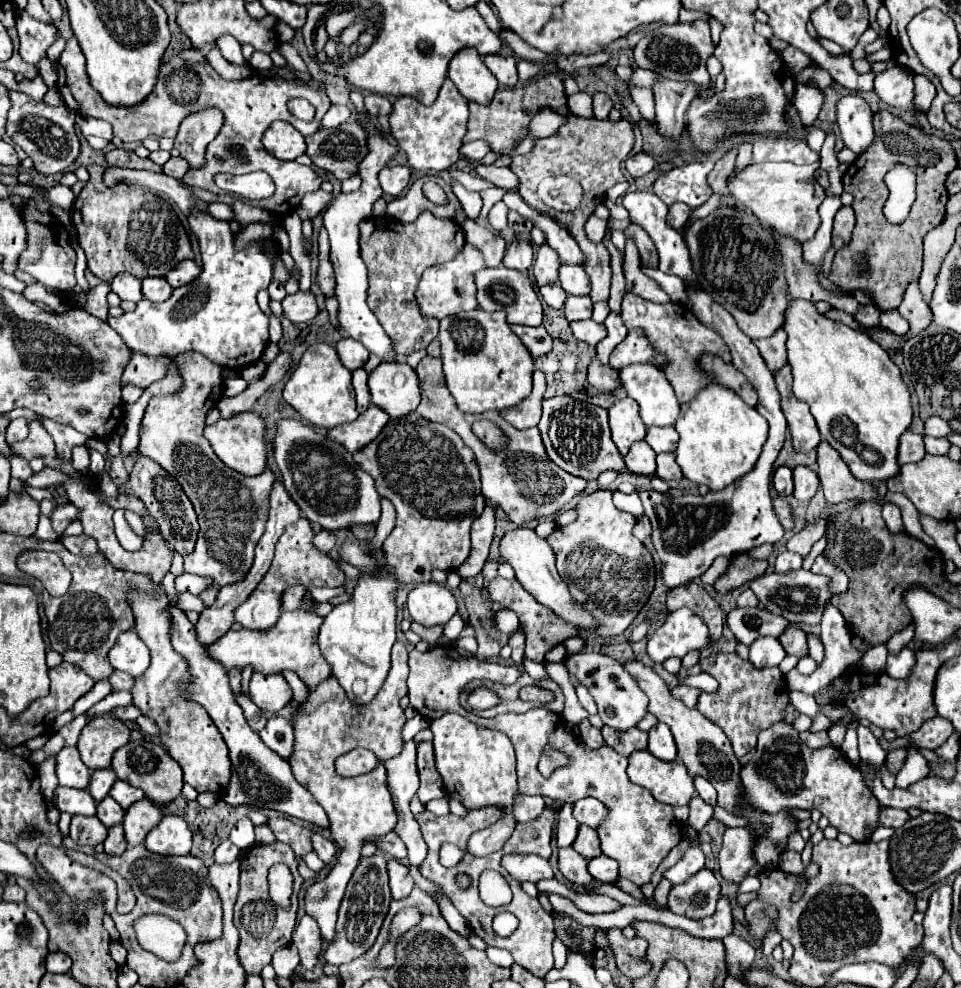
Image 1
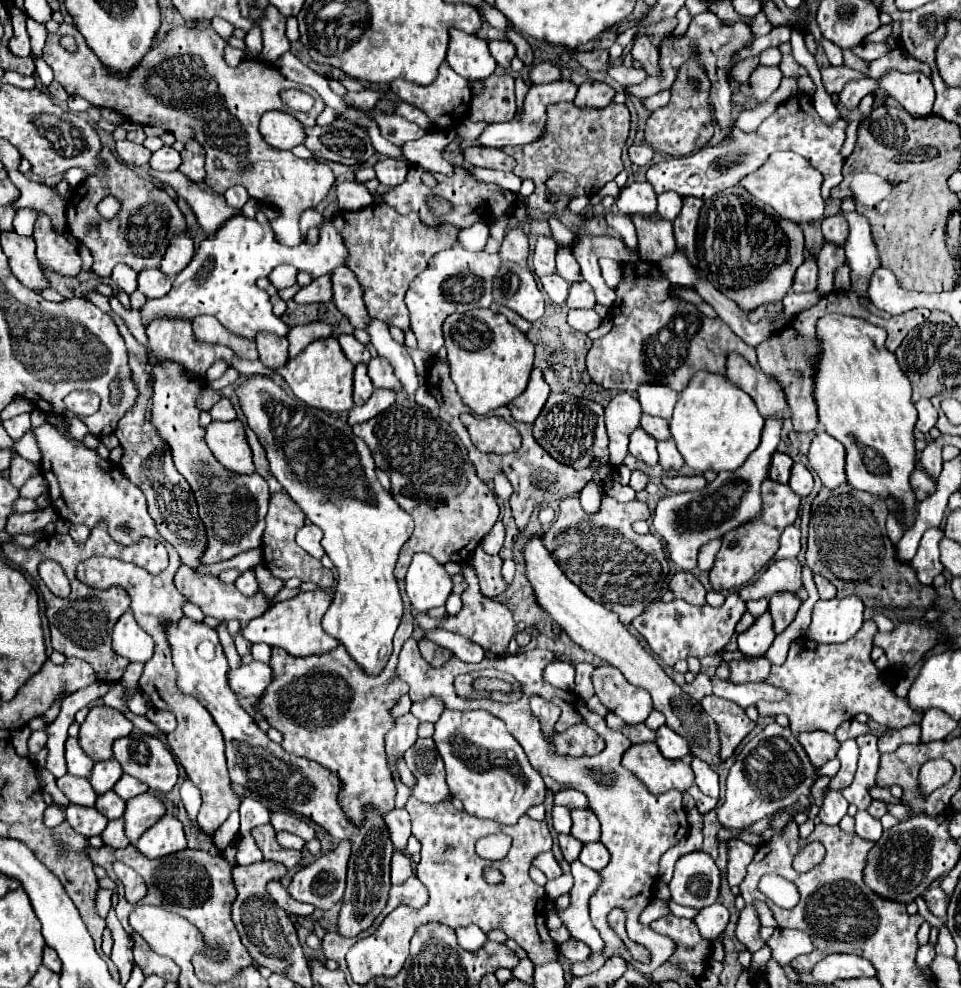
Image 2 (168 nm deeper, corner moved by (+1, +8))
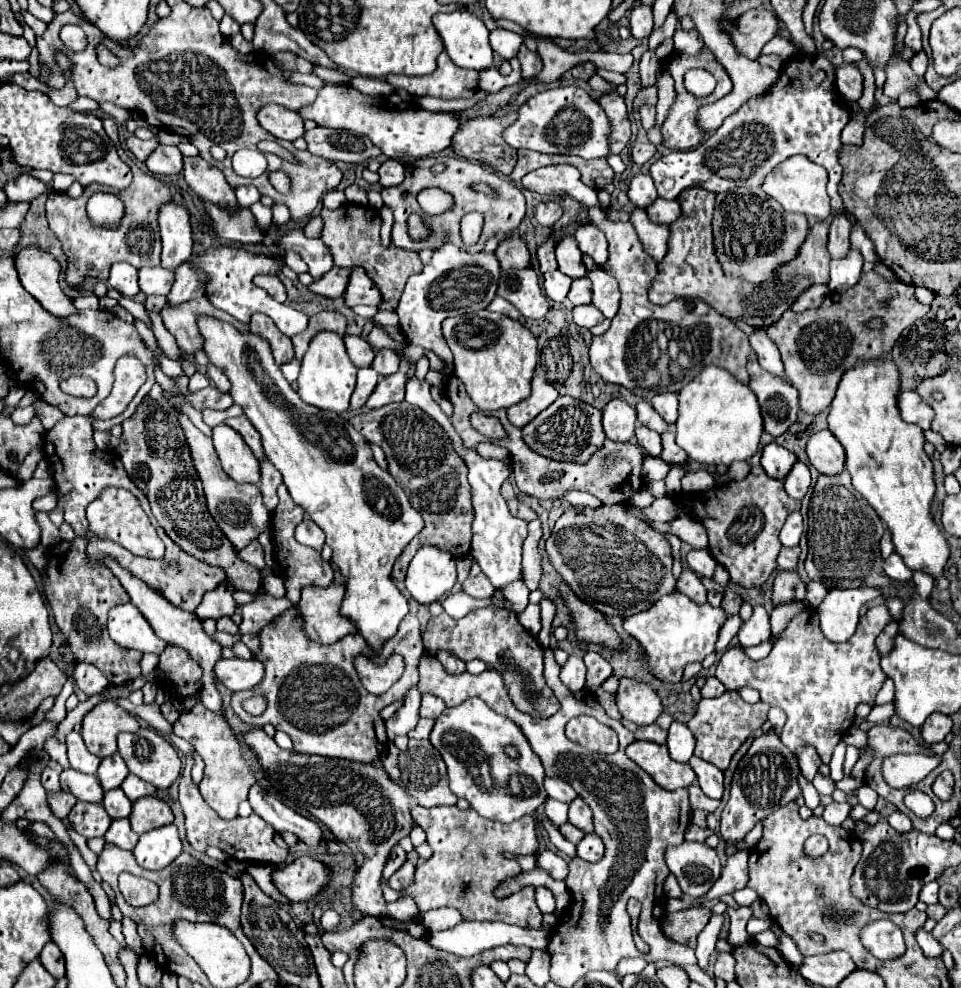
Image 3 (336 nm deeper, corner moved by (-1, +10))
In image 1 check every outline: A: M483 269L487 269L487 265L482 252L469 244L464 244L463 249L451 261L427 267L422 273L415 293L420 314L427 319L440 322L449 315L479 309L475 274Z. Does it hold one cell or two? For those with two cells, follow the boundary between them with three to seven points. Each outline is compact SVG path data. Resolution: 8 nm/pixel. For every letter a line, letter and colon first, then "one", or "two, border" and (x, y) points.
A: one

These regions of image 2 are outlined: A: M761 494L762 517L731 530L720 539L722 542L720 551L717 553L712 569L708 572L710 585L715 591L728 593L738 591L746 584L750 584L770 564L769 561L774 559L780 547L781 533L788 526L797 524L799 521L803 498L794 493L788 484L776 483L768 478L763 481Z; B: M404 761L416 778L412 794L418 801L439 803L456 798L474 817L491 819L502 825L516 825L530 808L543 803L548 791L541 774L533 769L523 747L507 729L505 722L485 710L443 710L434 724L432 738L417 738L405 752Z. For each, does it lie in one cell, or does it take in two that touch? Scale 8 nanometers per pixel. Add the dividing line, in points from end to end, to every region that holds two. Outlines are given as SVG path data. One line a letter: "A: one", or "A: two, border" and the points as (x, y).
A: one
B: two, border (432, 738), (445, 769), (445, 782), (451, 796)

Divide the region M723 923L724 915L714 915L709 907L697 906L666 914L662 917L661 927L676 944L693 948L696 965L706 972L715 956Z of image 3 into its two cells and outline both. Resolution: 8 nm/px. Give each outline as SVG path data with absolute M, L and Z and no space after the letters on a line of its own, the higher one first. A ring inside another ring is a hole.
M709 907L688 908L663 916L661 927L670 940L695 950L698 935L709 923L712 915L713 911Z
M712 915L709 923L698 935L697 948L694 950L697 958L696 965L705 972L709 969L712 957L715 956L715 947L720 938L723 923L724 915Z

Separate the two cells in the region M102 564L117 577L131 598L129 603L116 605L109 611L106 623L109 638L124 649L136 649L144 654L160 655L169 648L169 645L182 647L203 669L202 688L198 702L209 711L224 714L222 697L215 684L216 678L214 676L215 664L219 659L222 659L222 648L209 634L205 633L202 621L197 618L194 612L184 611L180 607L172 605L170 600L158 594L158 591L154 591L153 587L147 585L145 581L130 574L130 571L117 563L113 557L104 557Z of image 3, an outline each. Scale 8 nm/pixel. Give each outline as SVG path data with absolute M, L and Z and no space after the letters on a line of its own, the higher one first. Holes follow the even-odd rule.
M104 557L102 564L117 577L119 583L123 585L123 589L127 591L127 594L131 598L130 602L141 611L141 614L147 619L147 622L149 622L153 631L158 635L158 638L169 642L172 646L182 647L182 649L186 650L192 656L193 660L196 660L198 666L203 669L202 688L200 689L198 702L204 705L206 709L209 709L209 711L224 714L221 701L222 697L215 684L216 678L214 676L215 664L217 664L219 659L222 659L222 648L209 634L205 633L202 621L197 618L194 612L184 611L180 607L172 605L170 600L158 594L158 591L154 591L153 587L147 585L145 581L130 574L130 571L117 563L113 557Z
M131 602L116 605L108 613L106 623L109 638L124 647L141 653L160 655L169 648L169 642L158 638L141 611Z

